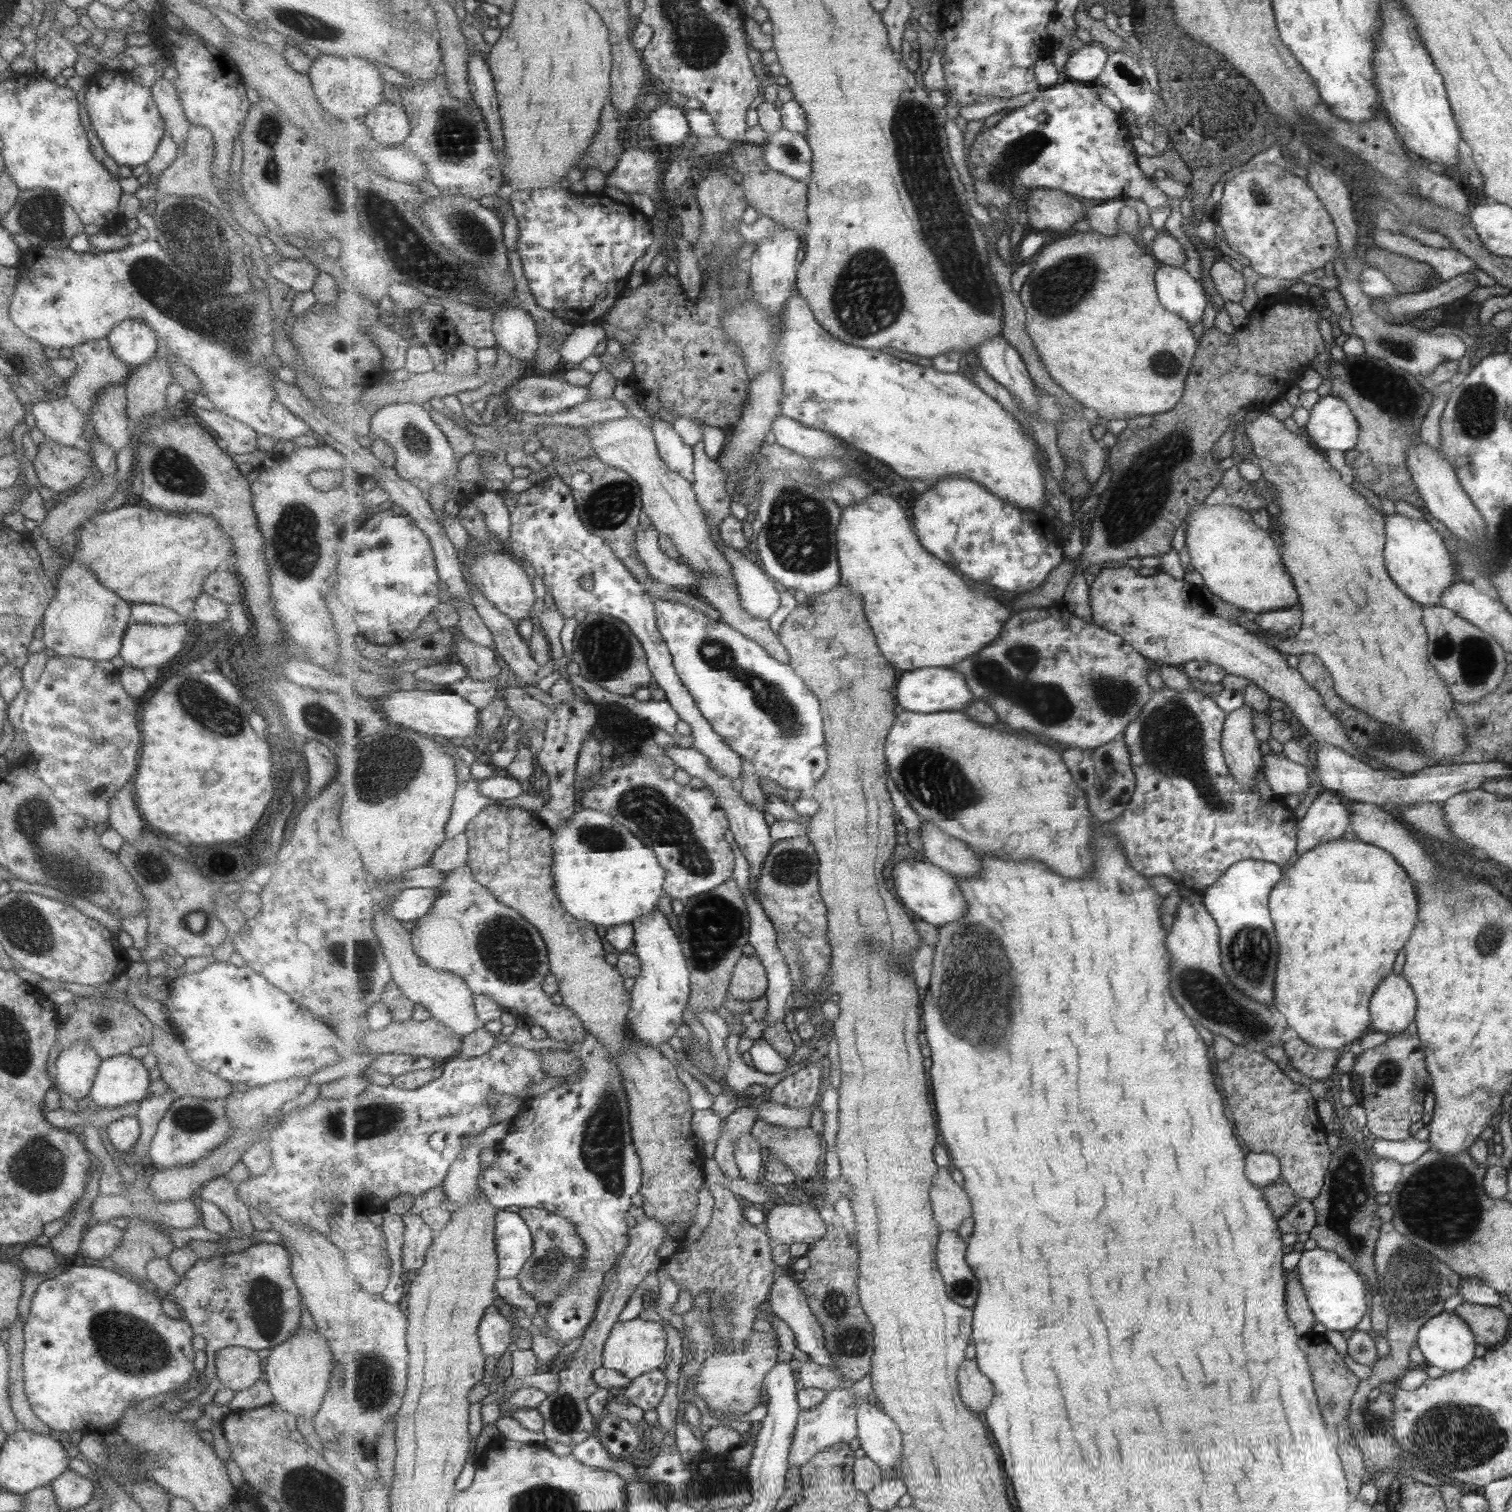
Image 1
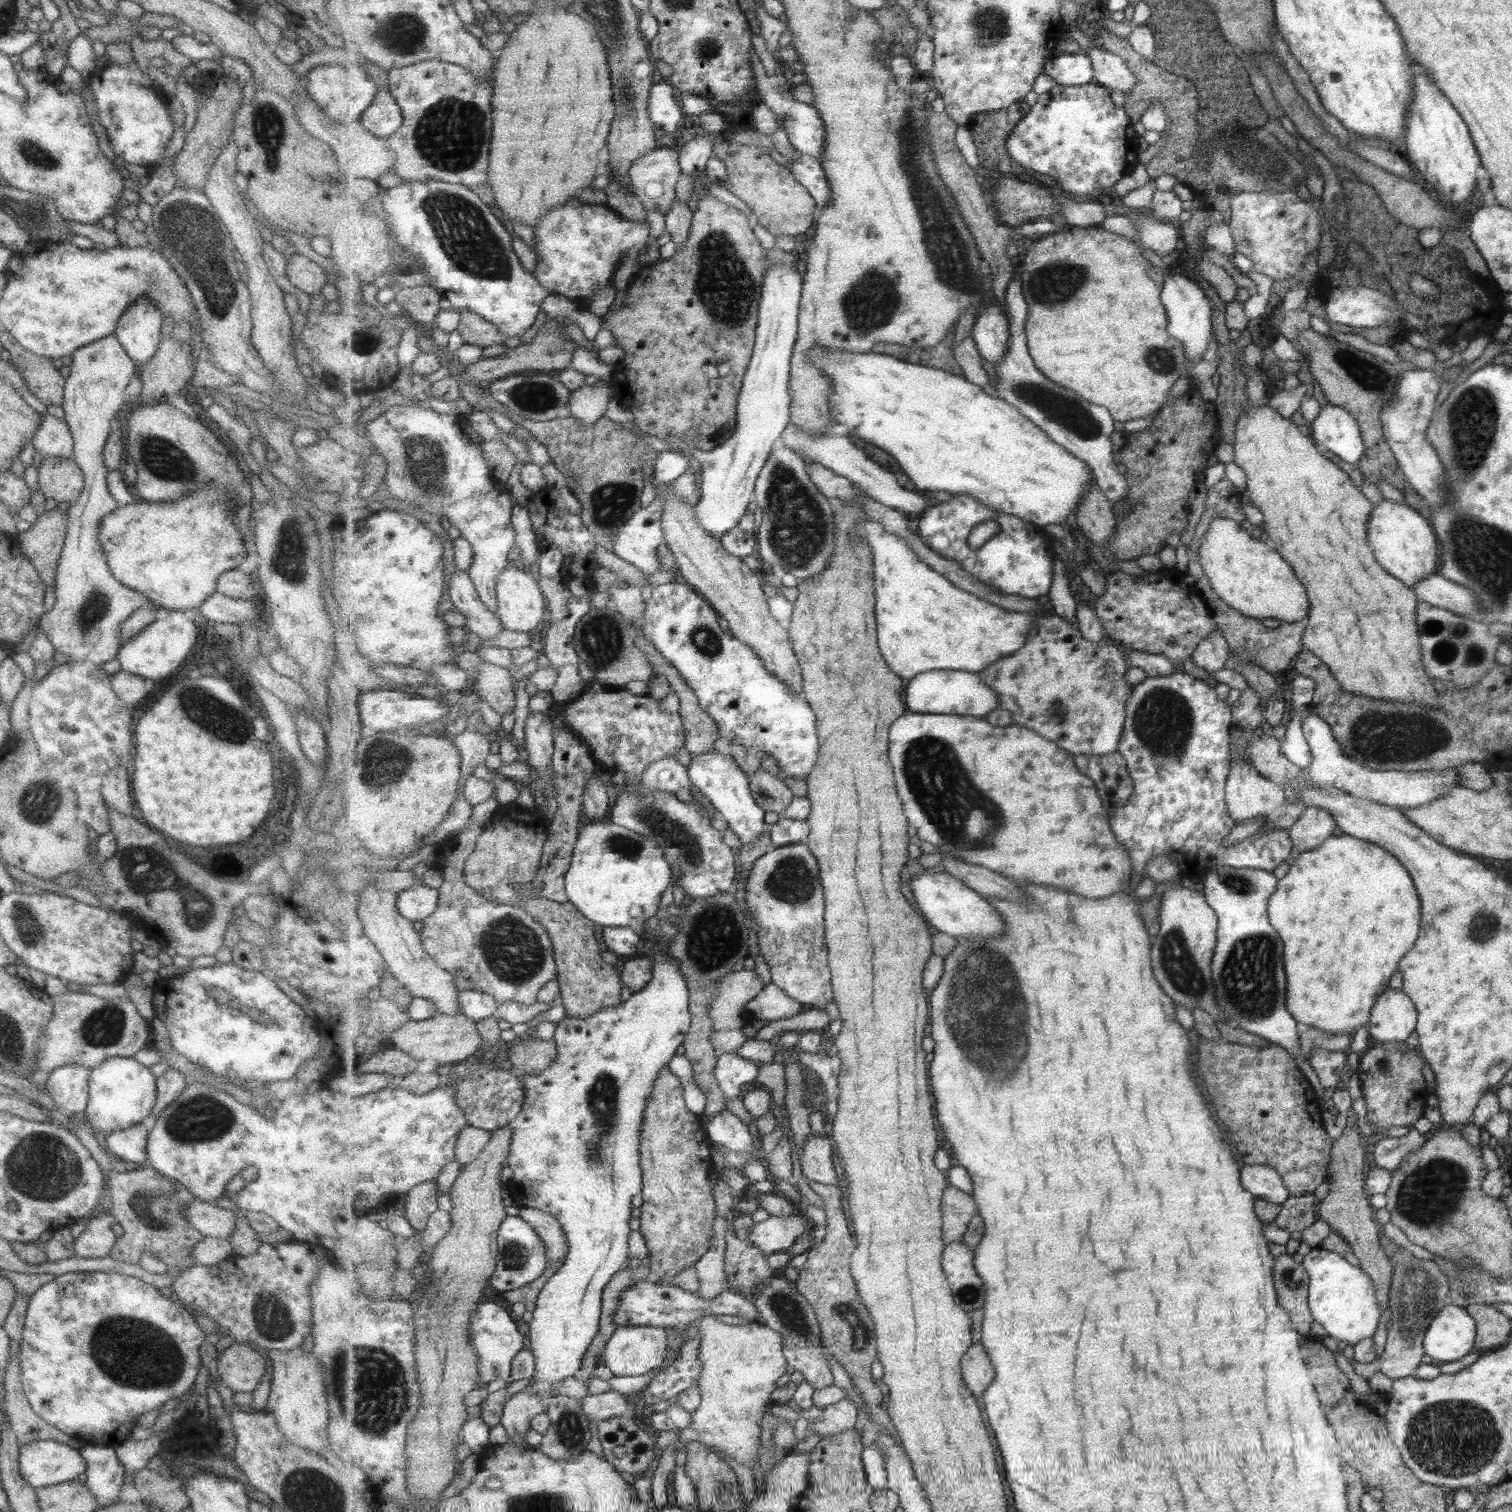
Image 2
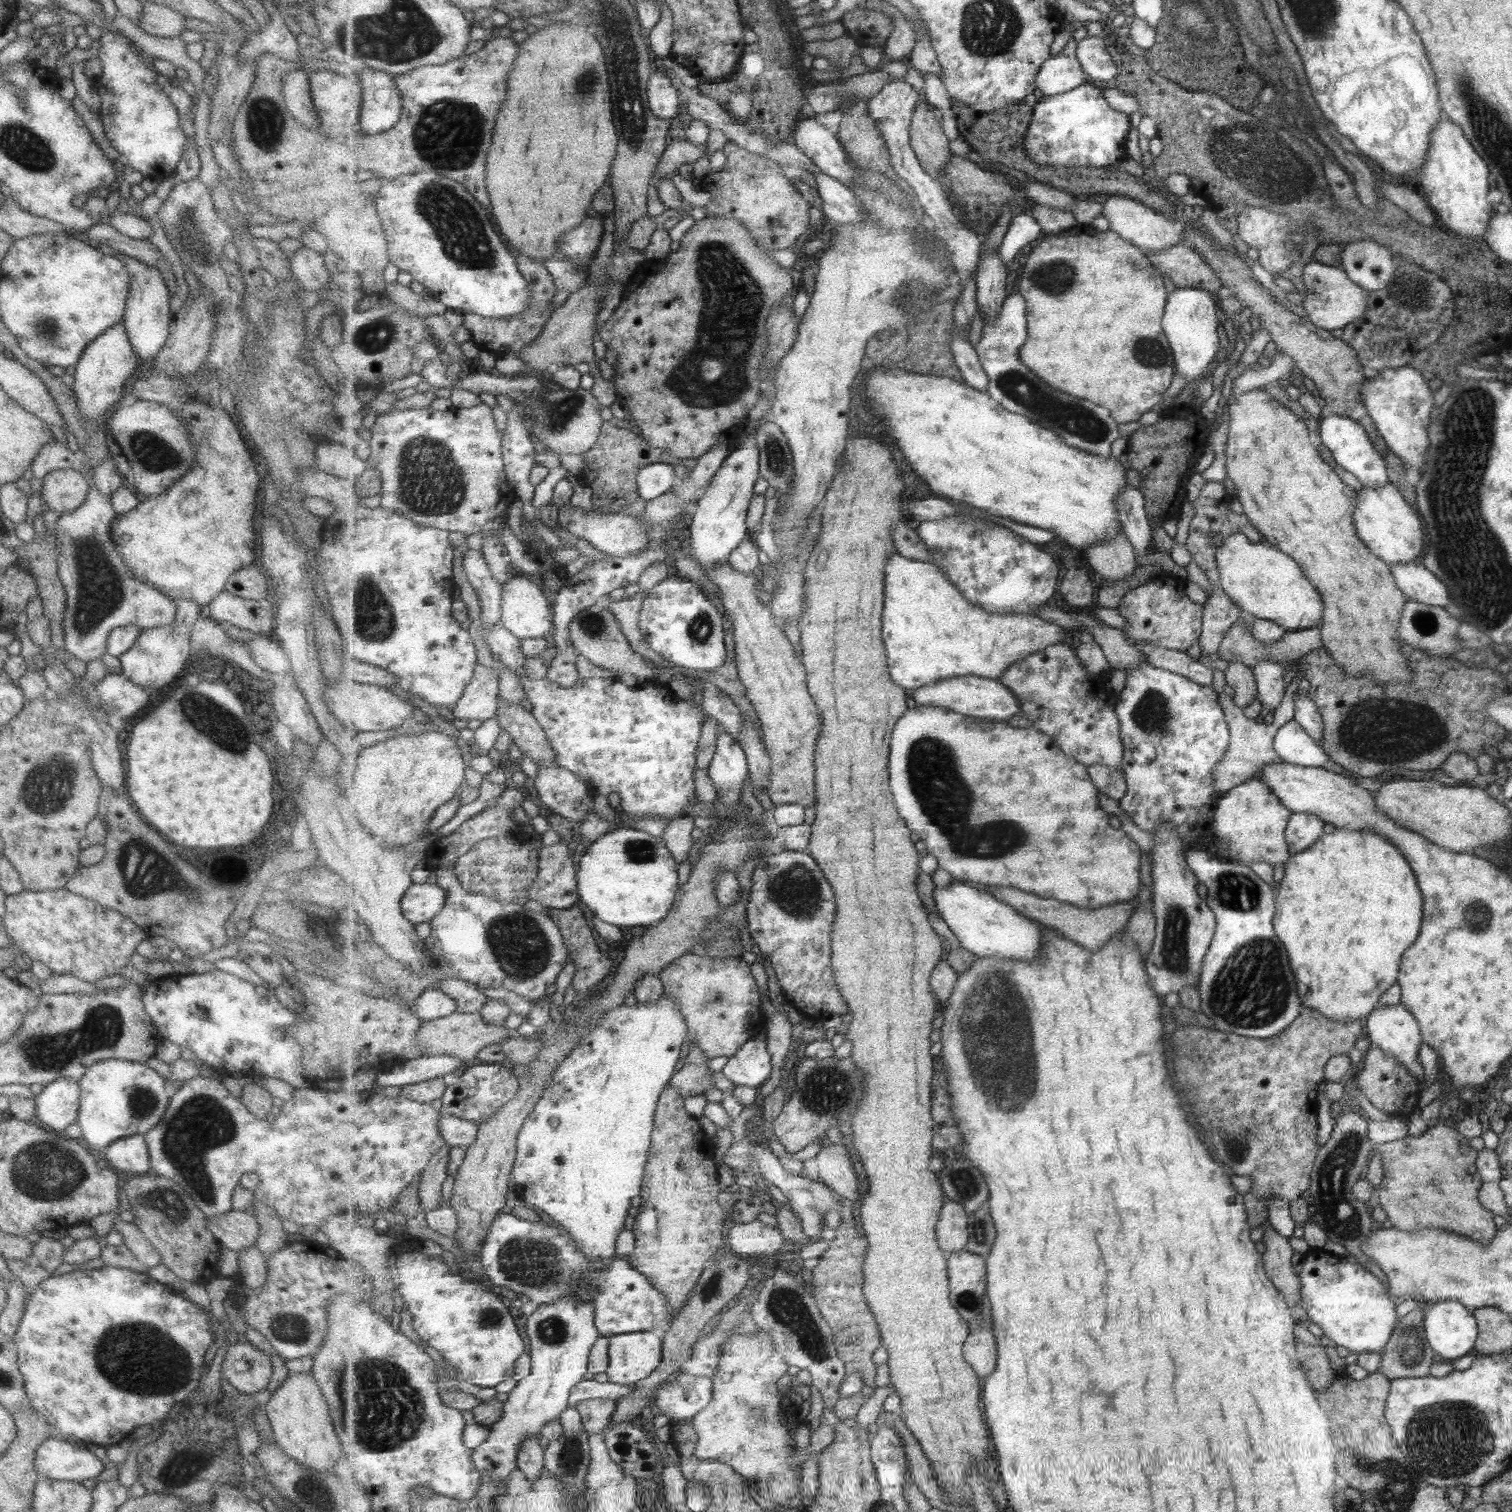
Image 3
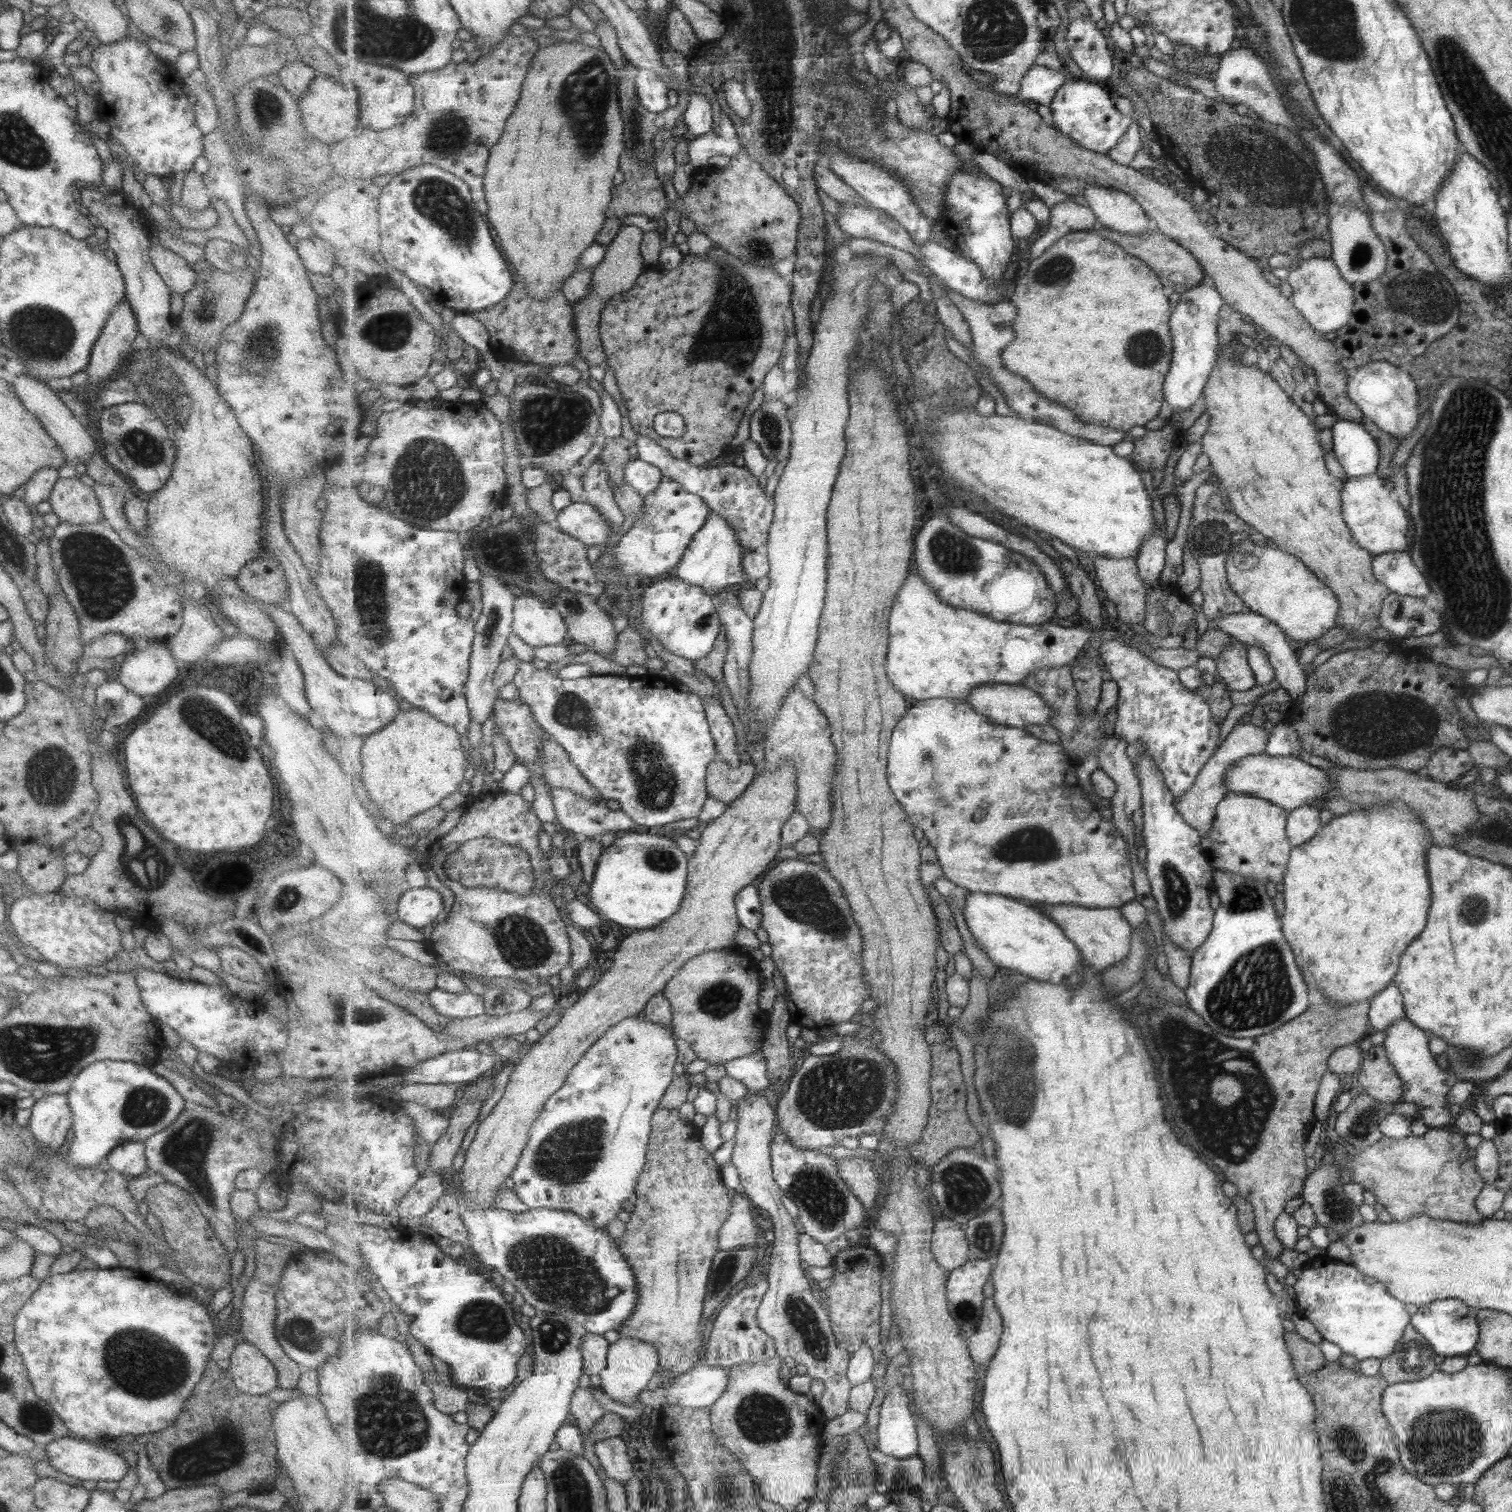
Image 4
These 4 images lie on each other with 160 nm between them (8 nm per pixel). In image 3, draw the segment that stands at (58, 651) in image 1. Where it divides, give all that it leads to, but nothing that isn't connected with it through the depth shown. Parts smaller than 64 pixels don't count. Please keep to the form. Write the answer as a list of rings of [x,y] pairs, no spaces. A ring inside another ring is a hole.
[[[122,320],[104,330],[84,348],[74,364],[73,383],[70,386],[76,398],[76,409],[84,420],[92,420],[97,423],[97,427],[101,425],[103,414],[125,395],[125,382],[131,372],[137,370],[139,362],[128,343]],[[89,462],[82,463],[85,466],[82,476],[89,485],[89,492],[77,510],[58,516],[54,535],[58,552],[57,575],[66,594],[65,608],[60,620],[64,650],[67,650],[74,658],[86,663],[99,659],[106,652],[108,632],[112,628],[137,625],[141,630],[169,624],[175,616],[176,602],[157,592],[153,585],[133,579],[129,569],[123,565],[110,537],[110,522],[114,519],[116,512],[112,510],[110,498],[103,496],[93,486],[93,466],[89,466]]]

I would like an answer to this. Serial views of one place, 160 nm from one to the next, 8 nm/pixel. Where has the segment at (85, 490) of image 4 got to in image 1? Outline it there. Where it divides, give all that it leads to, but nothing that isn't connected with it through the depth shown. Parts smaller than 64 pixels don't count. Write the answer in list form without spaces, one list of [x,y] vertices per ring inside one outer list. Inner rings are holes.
[[[45,441],[37,446],[32,465],[41,486],[65,495],[85,478],[91,462],[81,449]]]

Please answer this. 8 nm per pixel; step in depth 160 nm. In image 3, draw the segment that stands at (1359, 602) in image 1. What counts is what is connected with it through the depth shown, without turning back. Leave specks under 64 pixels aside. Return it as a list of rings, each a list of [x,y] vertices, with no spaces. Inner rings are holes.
[[[1251,389],[1228,399],[1227,410],[1229,425],[1224,464],[1226,476],[1237,492],[1235,500],[1241,504],[1242,514],[1266,542],[1273,544],[1275,549],[1281,548],[1281,552],[1289,552],[1289,556],[1293,556],[1293,560],[1297,560],[1297,564],[1305,568],[1305,576],[1313,580],[1313,588],[1317,588],[1317,594],[1325,596],[1325,620],[1321,620],[1321,628],[1318,630],[1321,647],[1331,653],[1332,660],[1348,676],[1364,676],[1383,684],[1409,680],[1412,670],[1399,650],[1397,640],[1401,606],[1408,601],[1408,596],[1395,586],[1389,568],[1377,556],[1373,556],[1357,536],[1352,521],[1353,510],[1356,511],[1357,492],[1341,484],[1331,466],[1327,466],[1311,448],[1305,424],[1286,407],[1283,408],[1275,400],[1271,400],[1264,389]]]

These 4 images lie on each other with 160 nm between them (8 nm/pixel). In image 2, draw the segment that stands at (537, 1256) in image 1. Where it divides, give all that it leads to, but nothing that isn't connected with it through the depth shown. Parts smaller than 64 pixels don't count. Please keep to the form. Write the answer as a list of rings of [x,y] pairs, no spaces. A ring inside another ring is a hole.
[[[525,1207],[519,1215],[540,1233],[548,1249],[548,1266],[552,1269],[569,1254],[568,1236],[560,1220],[538,1208]]]

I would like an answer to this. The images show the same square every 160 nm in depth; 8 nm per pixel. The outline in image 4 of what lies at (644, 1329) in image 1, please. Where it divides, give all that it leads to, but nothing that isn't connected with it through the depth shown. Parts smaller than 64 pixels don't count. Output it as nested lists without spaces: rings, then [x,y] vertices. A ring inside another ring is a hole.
[[[620,1336],[609,1349],[608,1367],[600,1374],[600,1388],[609,1398],[624,1406],[639,1409],[642,1414],[645,1405],[639,1401],[639,1396],[647,1389],[647,1384],[655,1378],[655,1374],[660,1370],[660,1364],[660,1352],[654,1344],[638,1338]]]

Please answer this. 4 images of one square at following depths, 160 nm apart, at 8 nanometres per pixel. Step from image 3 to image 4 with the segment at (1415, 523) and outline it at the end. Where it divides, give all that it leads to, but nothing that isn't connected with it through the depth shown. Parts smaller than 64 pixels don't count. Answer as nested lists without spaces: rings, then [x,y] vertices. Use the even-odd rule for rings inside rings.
[[[1376,474],[1363,477],[1349,477],[1341,488],[1343,500],[1343,517],[1345,524],[1351,530],[1352,536],[1361,548],[1369,548],[1374,556],[1388,552],[1407,551],[1407,532],[1409,532],[1409,518],[1407,511],[1403,510],[1395,500],[1389,498],[1391,481],[1383,482]]]

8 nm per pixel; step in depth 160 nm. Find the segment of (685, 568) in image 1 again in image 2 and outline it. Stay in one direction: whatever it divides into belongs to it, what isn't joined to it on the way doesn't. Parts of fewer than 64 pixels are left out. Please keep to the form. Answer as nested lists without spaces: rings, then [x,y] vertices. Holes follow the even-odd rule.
[[[656,497],[649,506],[640,509],[626,526],[620,528],[618,534],[607,538],[603,543],[607,549],[637,567],[647,577],[655,575],[661,569],[659,549],[665,543],[661,518],[665,512],[665,502],[667,501],[663,497]]]

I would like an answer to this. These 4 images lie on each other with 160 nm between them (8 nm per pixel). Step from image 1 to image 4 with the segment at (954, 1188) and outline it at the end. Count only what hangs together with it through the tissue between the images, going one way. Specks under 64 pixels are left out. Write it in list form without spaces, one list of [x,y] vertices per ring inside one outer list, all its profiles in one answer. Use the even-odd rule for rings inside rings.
[[[939,1218],[934,1225],[932,1251],[943,1268],[952,1271],[972,1260],[965,1226],[954,1220]]]

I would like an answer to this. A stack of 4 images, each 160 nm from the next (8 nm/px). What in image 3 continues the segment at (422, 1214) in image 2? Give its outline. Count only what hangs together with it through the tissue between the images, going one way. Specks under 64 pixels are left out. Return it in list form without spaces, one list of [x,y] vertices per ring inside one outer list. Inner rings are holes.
[[[447,1144],[433,1155],[429,1166],[421,1174],[418,1197],[425,1213],[443,1206],[443,1184],[449,1176],[449,1153],[452,1146]]]

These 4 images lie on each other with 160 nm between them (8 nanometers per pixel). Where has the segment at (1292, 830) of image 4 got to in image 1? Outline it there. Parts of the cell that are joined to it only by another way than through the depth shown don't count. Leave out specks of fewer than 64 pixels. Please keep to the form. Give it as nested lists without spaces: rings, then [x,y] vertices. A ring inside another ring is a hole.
[[[1319,789],[1303,818],[1297,821],[1298,855],[1311,851],[1320,842],[1342,838],[1351,827],[1349,812],[1341,799],[1332,790]]]

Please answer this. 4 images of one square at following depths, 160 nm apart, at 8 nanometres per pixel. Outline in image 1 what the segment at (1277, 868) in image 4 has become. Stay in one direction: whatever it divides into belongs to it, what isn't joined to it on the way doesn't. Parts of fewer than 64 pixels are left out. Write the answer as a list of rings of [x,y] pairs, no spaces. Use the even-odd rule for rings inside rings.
[[[1245,705],[1229,712],[1221,735],[1225,764],[1242,789],[1252,791],[1264,749],[1255,735],[1253,710]]]

